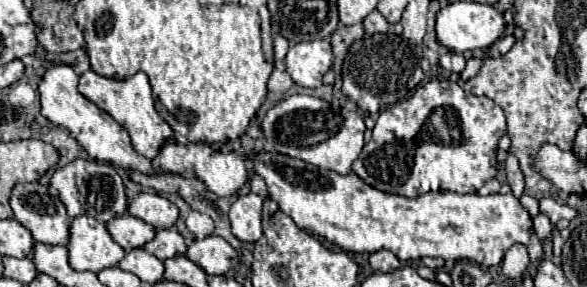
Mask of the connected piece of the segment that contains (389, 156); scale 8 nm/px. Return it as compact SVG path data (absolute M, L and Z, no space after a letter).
M430 80L412 98L380 112L372 140L352 170L370 186L408 198L430 190L476 194L486 178L496 176L496 150L504 134L506 116L490 98L468 94L450 80Z

